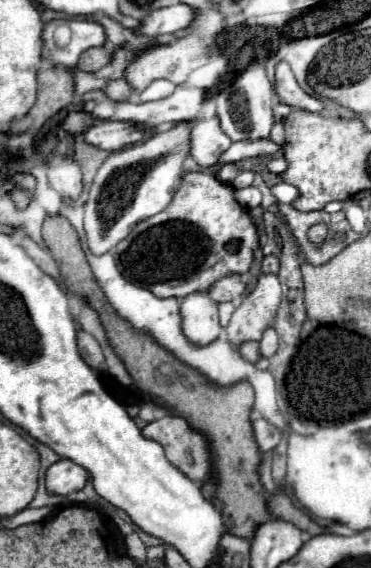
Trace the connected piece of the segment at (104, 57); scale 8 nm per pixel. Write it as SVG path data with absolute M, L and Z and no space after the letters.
M99 46L99 48L89 48L89 50L85 50L85 52L81 54L81 60L79 60L77 68L83 70L83 72L97 72L97 70L101 70L103 66L107 66L109 62L111 62L111 54L109 54L103 46Z

